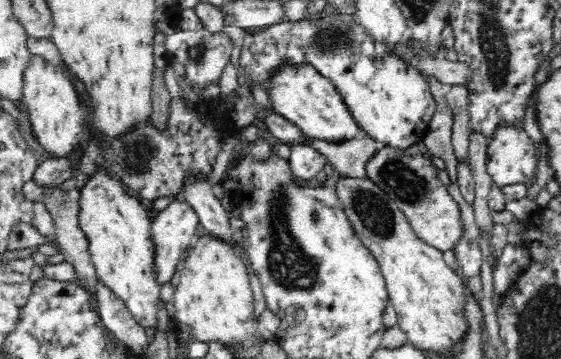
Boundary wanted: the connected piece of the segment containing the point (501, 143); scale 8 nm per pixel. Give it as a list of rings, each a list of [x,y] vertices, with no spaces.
[[[524,122],[496,125],[489,138],[488,173],[492,175],[493,184],[501,188],[504,185],[526,184],[534,176],[538,167],[538,148],[536,142],[528,136]]]

